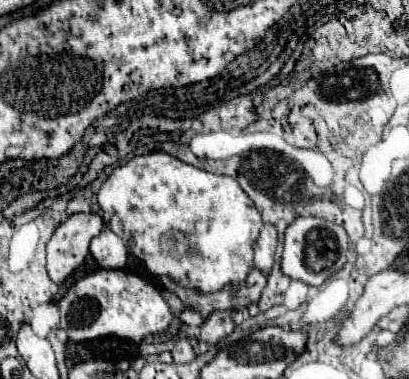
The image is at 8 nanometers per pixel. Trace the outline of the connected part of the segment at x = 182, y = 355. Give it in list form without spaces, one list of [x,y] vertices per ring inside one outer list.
[[[178,339],[176,347],[172,349],[172,357],[174,357],[174,363],[190,363],[190,361],[194,361],[192,343],[188,339]]]

